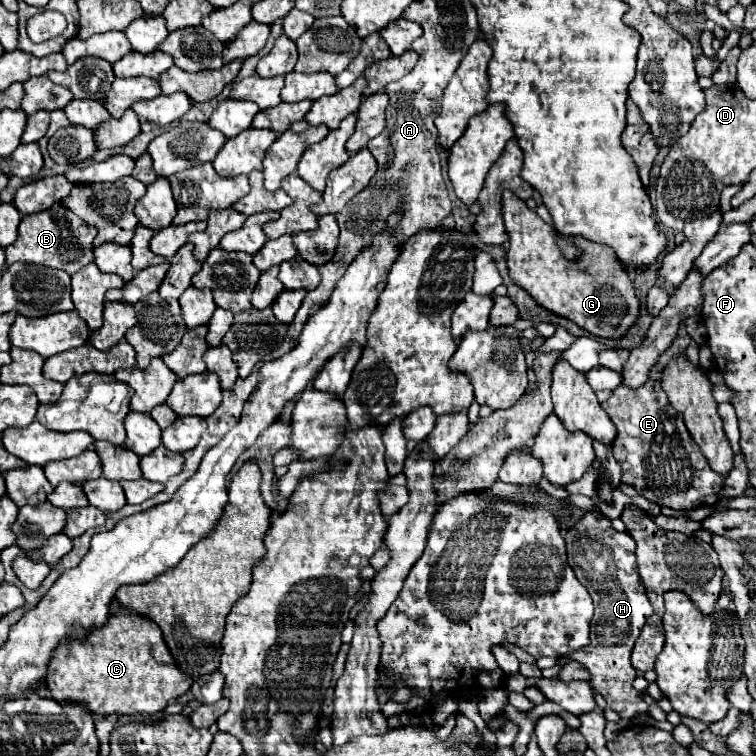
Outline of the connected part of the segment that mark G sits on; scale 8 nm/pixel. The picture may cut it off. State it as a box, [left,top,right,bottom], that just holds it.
[503,190,639,338]

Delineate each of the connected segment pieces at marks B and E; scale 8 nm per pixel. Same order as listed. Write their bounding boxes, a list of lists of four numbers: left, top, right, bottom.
[[5,204,97,274],[603,380,725,510]]

